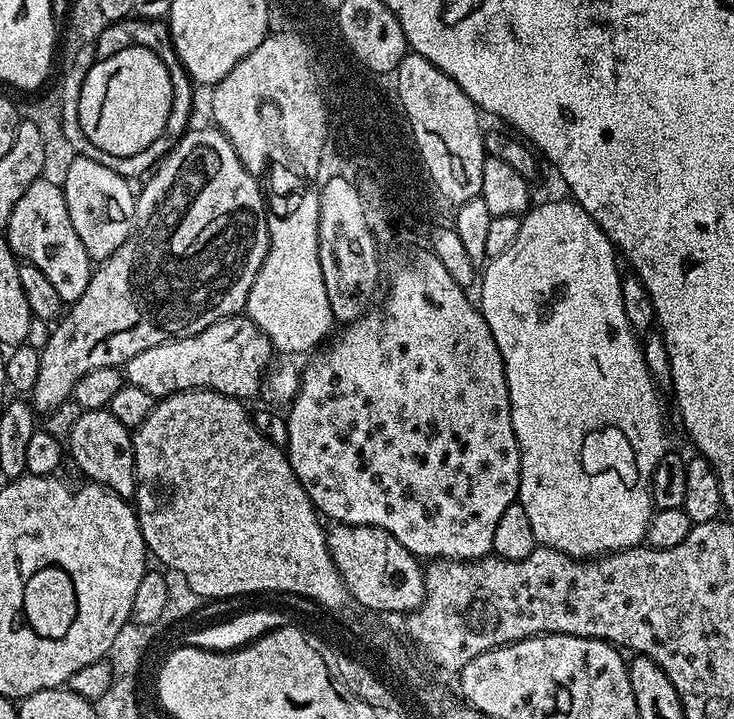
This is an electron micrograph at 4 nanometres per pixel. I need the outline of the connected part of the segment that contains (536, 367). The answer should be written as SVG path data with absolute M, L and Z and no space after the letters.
M571 198L548 200L545 204L529 207L519 221L520 229L505 252L500 252L492 261L487 261L484 281L480 284L478 307L494 334L494 342L502 354L504 373L512 407L512 425L516 441L520 447L520 495L518 502L530 517L537 545L556 548L562 554L574 556L577 560L607 556L609 552L620 552L624 548L634 548L645 543L644 535L654 511L652 502L652 475L660 459L669 451L668 440L664 437L664 412L660 409L661 389L652 380L646 358L637 333L632 331L622 306L620 281L622 271L616 265L618 253L612 247L610 238L582 210L582 206Z

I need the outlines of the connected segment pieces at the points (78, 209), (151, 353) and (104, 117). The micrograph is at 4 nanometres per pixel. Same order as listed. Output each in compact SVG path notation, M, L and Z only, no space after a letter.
M77 155L67 171L63 186L66 206L70 210L70 222L74 222L74 230L78 238L82 238L82 246L86 246L88 259L103 262L130 238L136 227L137 193L125 177L114 170L102 166L102 162L94 162L90 158Z
M237 314L214 322L193 336L167 340L158 346L150 346L150 350L142 350L142 354L134 354L134 358L122 365L122 376L127 383L139 386L154 398L173 396L175 392L189 392L195 388L208 388L211 392L221 392L244 402L247 396L254 395L259 388L261 391L262 381L273 363L272 356L274 349L262 330L258 330L258 326L247 314Z
M131 45L128 49L118 50L108 58L97 59L85 76L81 88L81 97L78 99L78 120L82 126L82 134L98 150L111 156L129 156L138 154L162 134L168 125L172 113L172 88L170 70L163 64L159 51L152 51L142 45Z

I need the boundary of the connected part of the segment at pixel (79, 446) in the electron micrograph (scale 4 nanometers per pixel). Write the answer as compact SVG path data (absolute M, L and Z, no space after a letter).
M90 408L84 410L78 422L74 423L66 437L66 448L70 453L70 460L73 460L82 471L85 472L87 479L93 484L101 484L103 488L108 488L114 494L125 498L135 497L136 494L136 463L132 453L132 432L114 414L110 414L107 408Z

